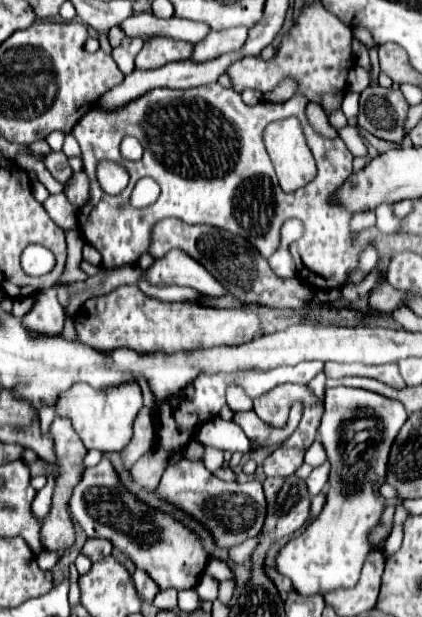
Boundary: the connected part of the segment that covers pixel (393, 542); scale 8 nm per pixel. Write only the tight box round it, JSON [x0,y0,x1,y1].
[384,525,403,558]

